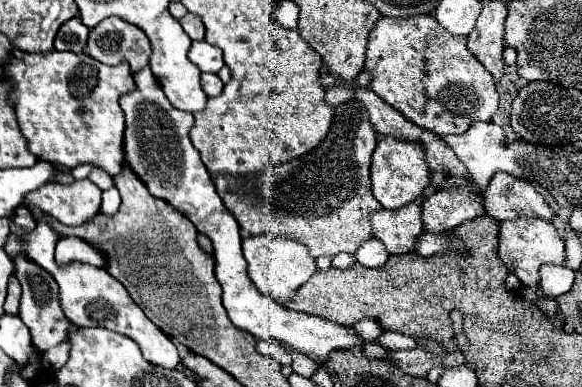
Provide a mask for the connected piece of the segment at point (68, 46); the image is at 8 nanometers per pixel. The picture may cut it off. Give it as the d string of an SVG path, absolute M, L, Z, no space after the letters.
M74 17L66 21L54 41L56 51L72 51L72 53L84 53L86 41L88 41L90 29L80 21L80 17Z

